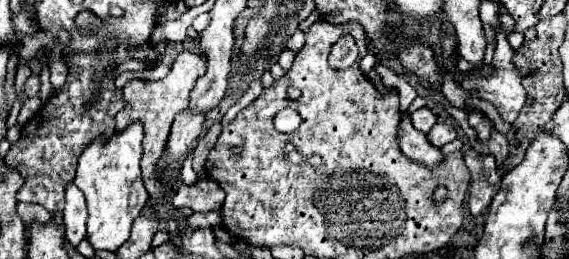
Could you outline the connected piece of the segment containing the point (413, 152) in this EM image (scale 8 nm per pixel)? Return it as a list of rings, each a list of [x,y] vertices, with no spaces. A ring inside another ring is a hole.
[[[409,116],[401,118],[401,130],[399,130],[399,142],[401,142],[401,150],[415,162],[427,166],[427,168],[435,168],[437,164],[443,162],[443,152],[439,148],[435,148],[431,142],[427,142],[427,136],[417,132],[411,124]]]

